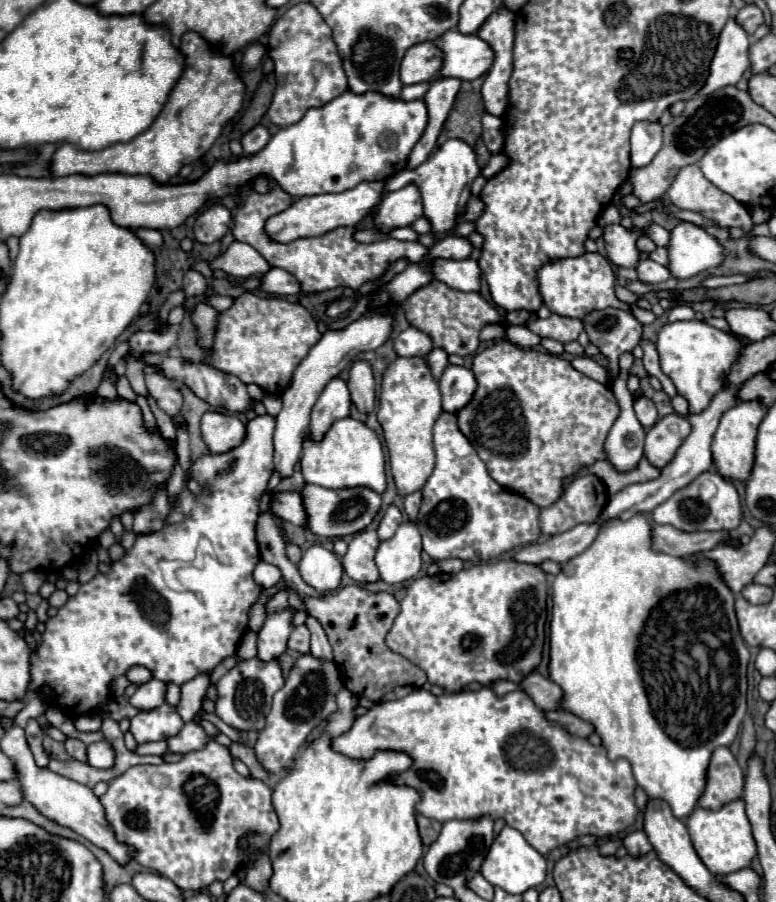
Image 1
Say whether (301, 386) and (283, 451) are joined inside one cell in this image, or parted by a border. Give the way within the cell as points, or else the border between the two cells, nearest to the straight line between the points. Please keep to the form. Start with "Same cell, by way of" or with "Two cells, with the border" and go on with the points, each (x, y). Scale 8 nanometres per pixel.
Same cell, by way of (291, 419)

